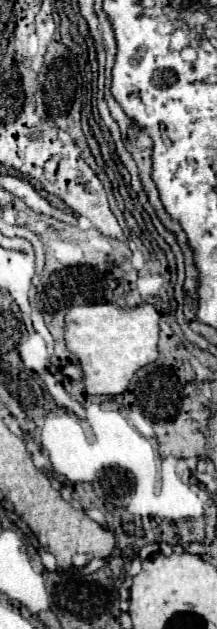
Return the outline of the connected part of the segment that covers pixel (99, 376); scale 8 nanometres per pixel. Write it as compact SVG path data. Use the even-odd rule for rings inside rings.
M90 304L90 306L72 306L68 308L64 316L64 340L66 348L78 358L82 372L84 372L84 384L86 384L86 394L100 394L100 396L118 396L126 392L130 378L136 374L138 368L146 366L157 360L158 352L158 332L160 332L160 314L154 310L154 306L144 304L138 306L136 310L120 310L114 308L112 304Z

